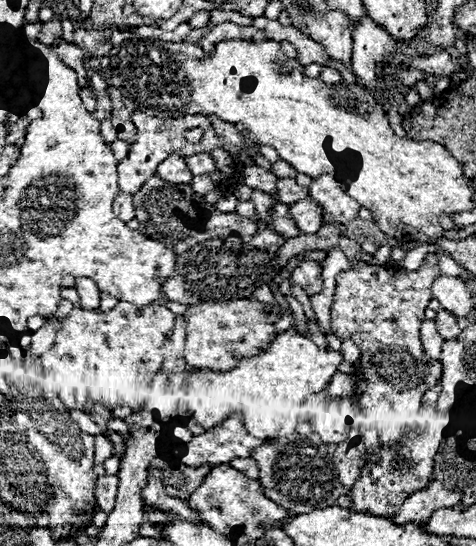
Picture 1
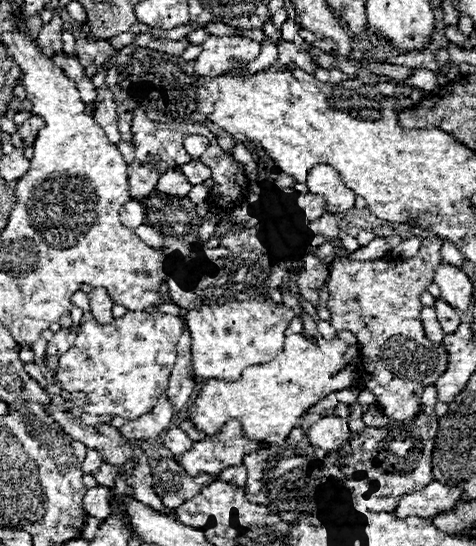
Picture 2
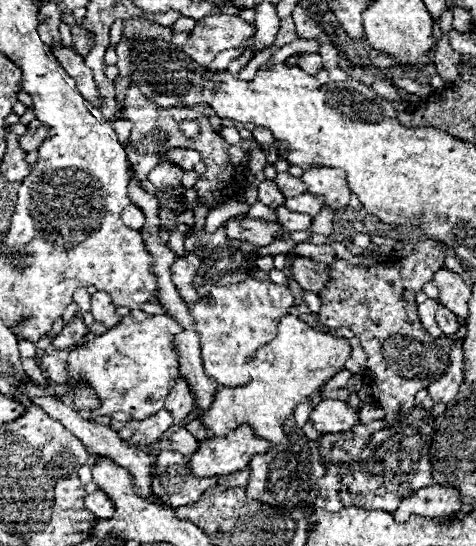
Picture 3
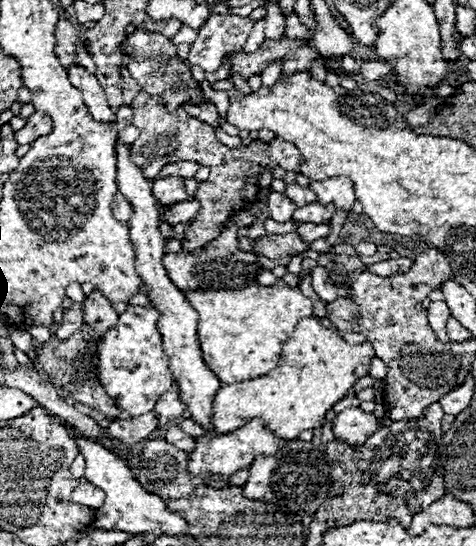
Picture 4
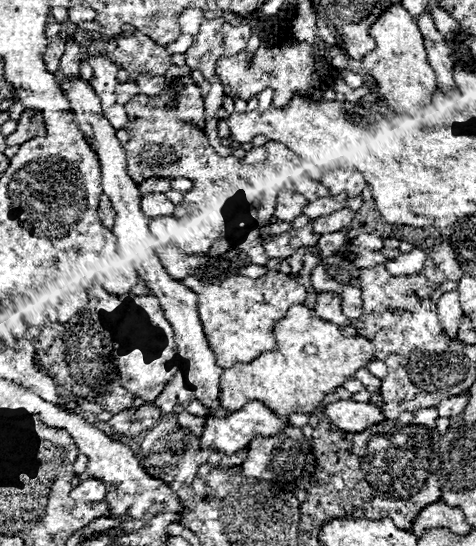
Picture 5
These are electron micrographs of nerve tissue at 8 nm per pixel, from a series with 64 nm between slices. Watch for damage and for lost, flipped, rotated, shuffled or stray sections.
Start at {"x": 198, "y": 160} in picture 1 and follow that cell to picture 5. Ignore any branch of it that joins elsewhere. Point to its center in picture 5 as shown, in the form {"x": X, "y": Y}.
{"x": 160, "y": 185}

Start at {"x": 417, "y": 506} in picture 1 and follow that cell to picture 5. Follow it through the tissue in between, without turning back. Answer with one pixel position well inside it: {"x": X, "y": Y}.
{"x": 437, "y": 515}

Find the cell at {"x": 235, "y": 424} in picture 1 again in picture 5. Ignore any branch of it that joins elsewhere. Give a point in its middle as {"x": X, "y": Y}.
{"x": 230, "y": 435}

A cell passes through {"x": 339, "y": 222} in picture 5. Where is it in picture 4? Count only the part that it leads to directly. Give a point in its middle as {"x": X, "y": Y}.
{"x": 308, "y": 232}

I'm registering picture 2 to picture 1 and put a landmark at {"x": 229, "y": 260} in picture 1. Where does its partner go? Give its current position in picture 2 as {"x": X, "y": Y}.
{"x": 230, "y": 266}

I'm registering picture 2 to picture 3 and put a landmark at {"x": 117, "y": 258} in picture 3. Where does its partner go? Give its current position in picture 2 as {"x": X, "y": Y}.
{"x": 114, "y": 258}

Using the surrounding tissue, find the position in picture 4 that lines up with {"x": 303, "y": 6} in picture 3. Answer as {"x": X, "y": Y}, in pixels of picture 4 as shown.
{"x": 307, "y": 5}

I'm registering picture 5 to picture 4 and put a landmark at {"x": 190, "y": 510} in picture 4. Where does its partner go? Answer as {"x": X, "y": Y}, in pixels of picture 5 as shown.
{"x": 194, "y": 493}

